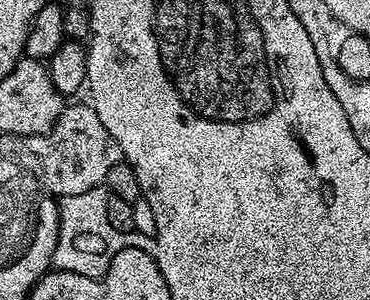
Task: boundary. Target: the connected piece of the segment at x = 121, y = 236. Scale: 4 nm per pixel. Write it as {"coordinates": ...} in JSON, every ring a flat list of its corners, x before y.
{"coordinates":[[96,187,79,195,69,195,58,202,59,238,53,258,56,270,98,279,107,272,117,251,140,244,138,233,122,233,109,224,108,196,106,188]]}

